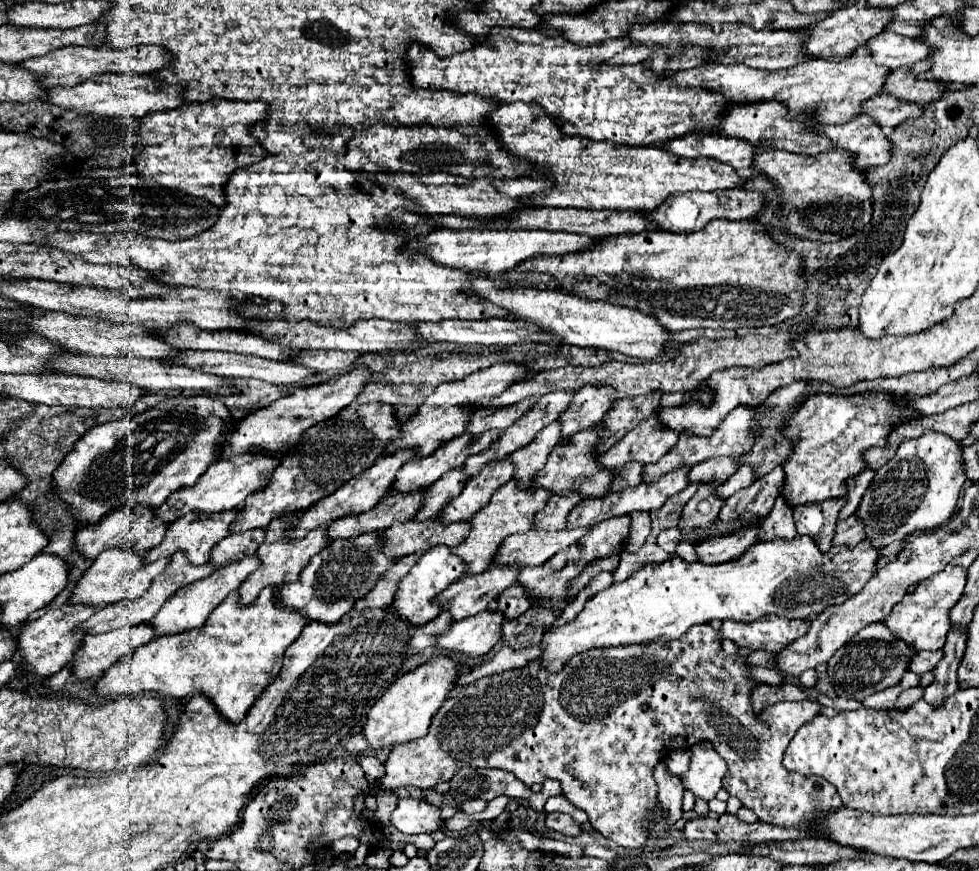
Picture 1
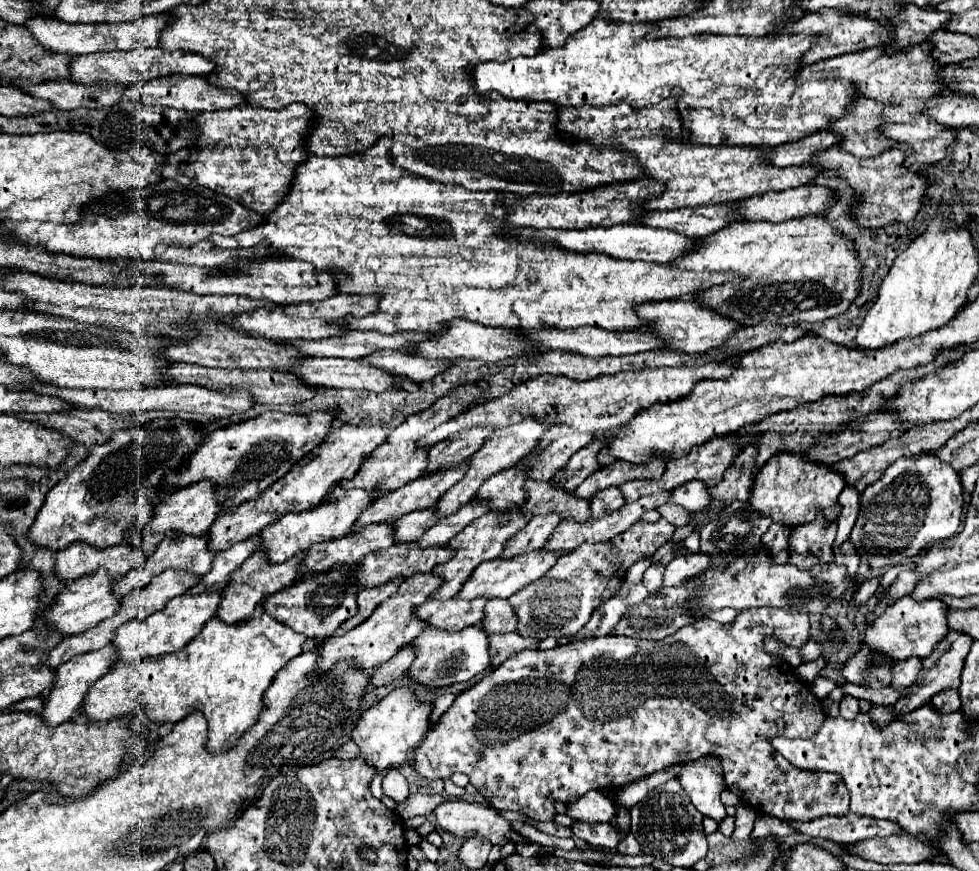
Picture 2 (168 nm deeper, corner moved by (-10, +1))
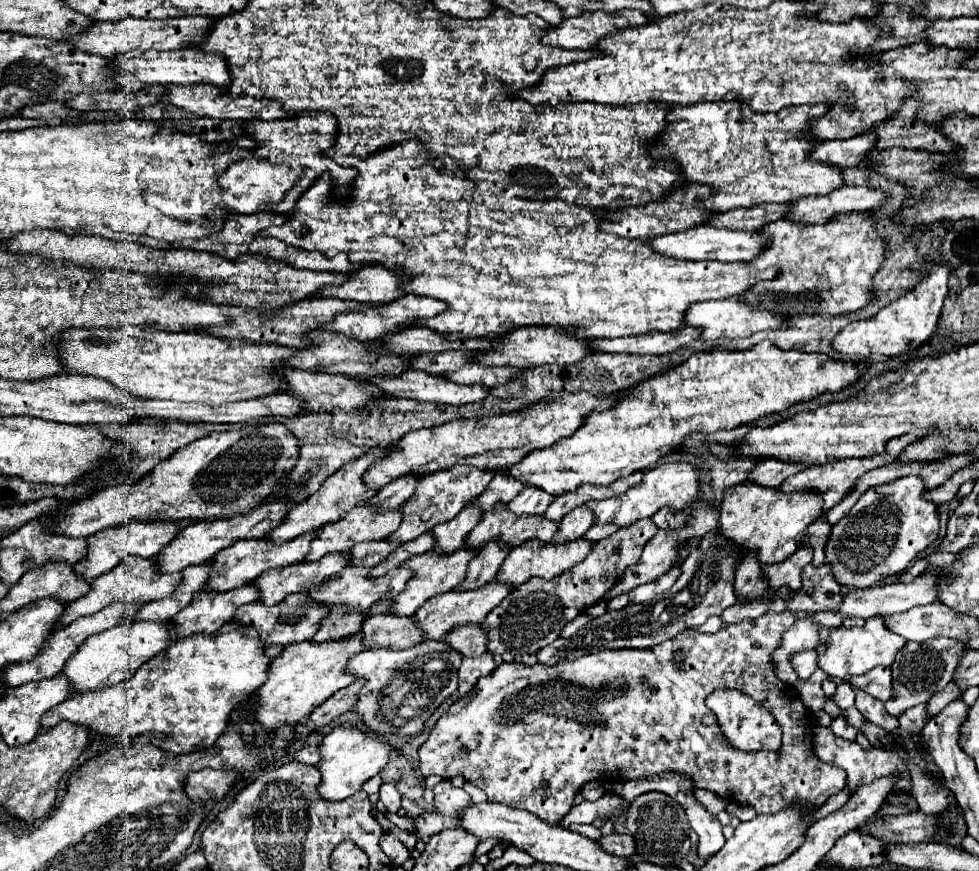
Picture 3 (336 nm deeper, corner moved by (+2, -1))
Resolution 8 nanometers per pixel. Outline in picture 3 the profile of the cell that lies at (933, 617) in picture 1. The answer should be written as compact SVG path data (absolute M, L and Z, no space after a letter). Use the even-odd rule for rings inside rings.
M872 617L866 621L864 627L852 627L852 629L846 629L846 627L838 627L838 631L834 629L824 647L826 651L822 655L818 655L818 667L828 675L828 677L838 677L842 681L846 681L848 677L852 675L862 675L870 669L874 669L876 665L886 665L890 667L896 653L900 651L900 647L904 645L906 641L900 637L900 635L894 635L892 631L888 631L882 623L880 617Z

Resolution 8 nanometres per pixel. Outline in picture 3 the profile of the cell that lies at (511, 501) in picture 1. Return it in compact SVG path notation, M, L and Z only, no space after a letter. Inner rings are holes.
M458 549L454 551L452 555L436 555L436 553L424 553L424 555L416 555L416 557L410 557L408 561L404 561L400 567L406 567L410 569L414 575L412 579L406 583L404 591L398 593L394 599L392 599L392 611L384 611L388 615L414 615L414 611L424 605L432 595L438 595L438 593L444 593L444 591L450 591L452 587L456 587L460 581L464 581L466 577L466 567L470 563L470 559L476 555L476 551L466 551L466 549Z

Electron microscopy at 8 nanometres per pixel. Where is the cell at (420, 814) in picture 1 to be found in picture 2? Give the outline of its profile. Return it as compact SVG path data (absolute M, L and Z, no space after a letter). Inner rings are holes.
M462 799L446 801L432 811L438 827L444 831L458 835L462 839L468 837L486 837L494 845L504 845L508 839L522 841L516 831L512 831L510 821L502 819L500 813L488 805L480 803L466 803Z

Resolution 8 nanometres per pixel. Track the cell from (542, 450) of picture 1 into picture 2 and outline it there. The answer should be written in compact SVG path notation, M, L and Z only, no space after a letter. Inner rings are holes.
M524 461L516 463L512 469L502 469L484 481L478 489L476 497L490 499L490 509L508 509L512 503L524 503L524 481L528 479L528 469L524 469Z

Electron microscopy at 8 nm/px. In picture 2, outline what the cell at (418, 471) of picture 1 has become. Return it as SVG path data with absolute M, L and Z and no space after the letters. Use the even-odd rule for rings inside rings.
M462 461L460 465L454 465L452 469L444 469L444 473L432 473L432 477L418 477L416 481L410 481L408 485L400 487L400 489L394 489L392 493L384 493L382 497L378 497L362 515L360 519L356 521L356 525L352 527L352 531L358 531L362 529L364 525L370 525L370 523L382 523L382 521L394 521L394 519L400 519L402 515L410 513L410 511L416 511L416 509L424 509L424 507L430 507L434 505L456 481L460 481L460 477L464 477L464 469L468 469L468 461Z

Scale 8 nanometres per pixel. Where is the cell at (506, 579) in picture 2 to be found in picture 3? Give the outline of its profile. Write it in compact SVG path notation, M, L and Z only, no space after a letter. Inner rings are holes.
M486 583L484 587L476 589L476 591L448 591L442 595L432 597L430 601L426 601L416 613L414 613L414 621L420 627L420 631L424 633L424 639L428 641L440 641L448 631L452 631L452 627L462 627L464 623L482 623L486 619L486 615L510 593L510 587L504 583Z

